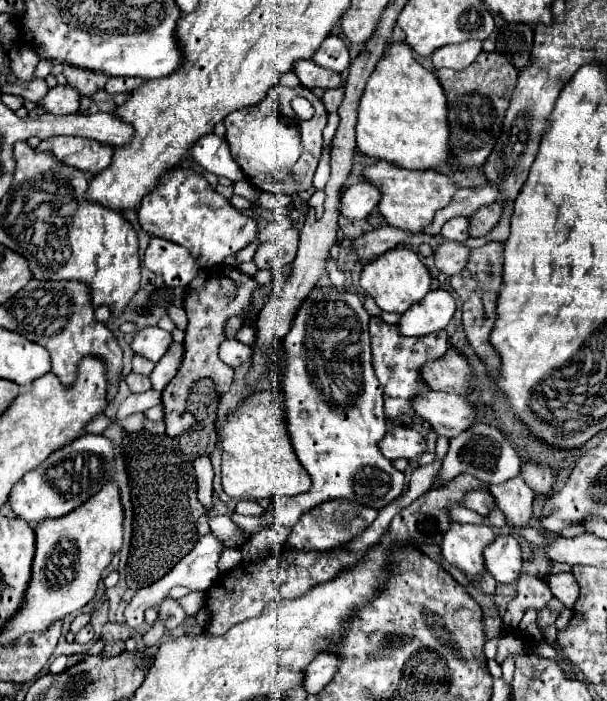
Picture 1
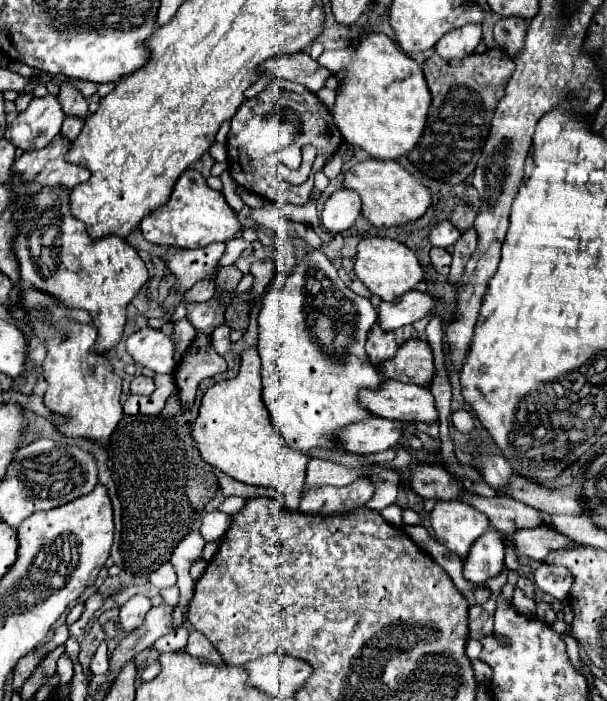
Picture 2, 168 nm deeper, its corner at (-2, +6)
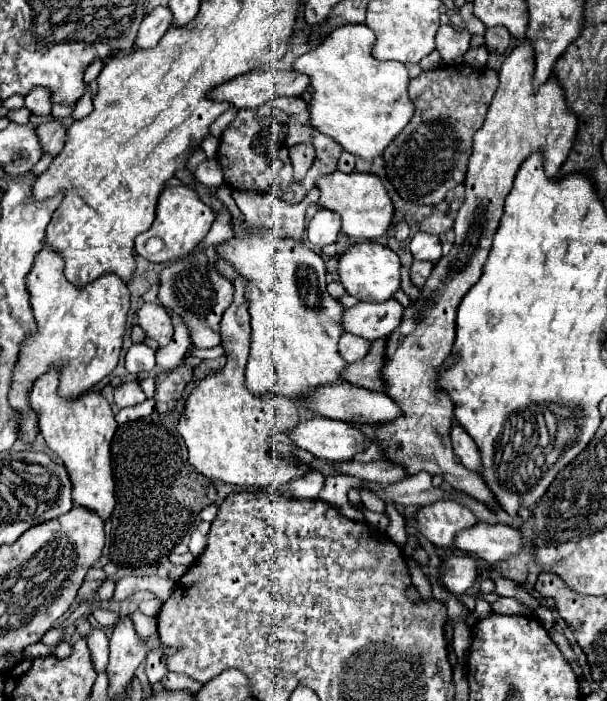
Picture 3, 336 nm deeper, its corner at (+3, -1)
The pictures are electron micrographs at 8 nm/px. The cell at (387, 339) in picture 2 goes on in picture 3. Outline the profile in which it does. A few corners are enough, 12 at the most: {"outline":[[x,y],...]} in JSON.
{"outline":[[344,334],[340,354],[346,362],[358,362],[368,354],[372,342]]}

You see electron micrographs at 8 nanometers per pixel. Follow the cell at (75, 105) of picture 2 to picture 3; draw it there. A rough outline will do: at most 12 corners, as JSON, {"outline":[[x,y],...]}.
{"outline":[[58,120],[38,126],[44,152],[56,156],[66,144],[66,126]]}

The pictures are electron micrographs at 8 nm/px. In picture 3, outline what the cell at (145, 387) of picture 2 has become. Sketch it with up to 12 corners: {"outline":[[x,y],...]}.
{"outline":[[138,382],[116,388],[114,402],[120,408],[146,400]]}

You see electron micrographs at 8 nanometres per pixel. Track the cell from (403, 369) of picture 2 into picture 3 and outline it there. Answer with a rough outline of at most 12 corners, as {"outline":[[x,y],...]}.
{"outline":[[374,340],[362,362],[346,368],[344,380],[368,390],[386,386],[386,340]]}

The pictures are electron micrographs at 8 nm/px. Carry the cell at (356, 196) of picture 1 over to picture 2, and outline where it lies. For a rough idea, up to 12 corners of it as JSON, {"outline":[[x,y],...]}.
{"outline":[[337,189],[323,207],[329,233],[347,231],[361,215],[355,191]]}

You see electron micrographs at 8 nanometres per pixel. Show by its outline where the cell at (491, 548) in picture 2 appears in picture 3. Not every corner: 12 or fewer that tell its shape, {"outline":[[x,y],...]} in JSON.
{"outline":[[474,556],[440,564],[440,582],[452,594],[468,592],[480,568]]}

